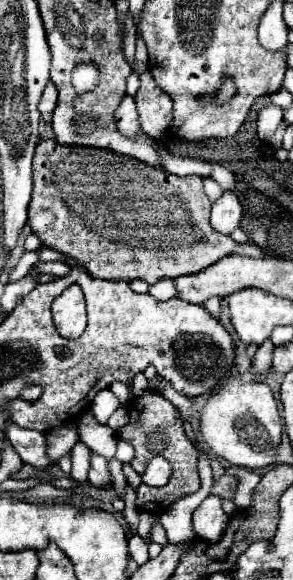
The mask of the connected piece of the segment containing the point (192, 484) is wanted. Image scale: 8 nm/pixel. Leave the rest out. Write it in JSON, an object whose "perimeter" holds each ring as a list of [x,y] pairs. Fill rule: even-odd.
{"perimeter":[[[150,391],[148,395],[142,395],[138,399],[132,399],[132,405],[128,409],[130,413],[130,421],[128,425],[124,425],[118,435],[122,439],[126,439],[128,443],[132,443],[136,455],[132,459],[132,467],[138,475],[142,475],[146,471],[146,465],[148,461],[154,457],[154,455],[160,455],[164,459],[168,459],[174,467],[174,473],[172,473],[172,479],[170,479],[170,485],[166,487],[146,487],[142,485],[138,489],[138,509],[144,509],[144,511],[164,511],[168,509],[176,499],[184,497],[184,495],[190,495],[190,493],[196,493],[200,489],[200,475],[198,475],[198,451],[194,449],[194,445],[188,441],[186,433],[184,433],[184,427],[182,427],[182,421],[180,421],[180,415],[176,411],[176,407],[164,399],[162,395],[158,395],[156,391]]]}

